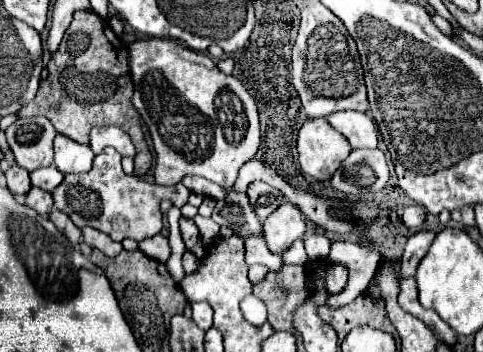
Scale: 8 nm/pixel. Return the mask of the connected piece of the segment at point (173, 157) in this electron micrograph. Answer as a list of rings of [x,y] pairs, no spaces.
[[[146,37],[138,39],[132,45],[128,45],[128,65],[130,65],[130,77],[134,83],[134,95],[132,103],[142,115],[144,123],[148,125],[152,145],[156,151],[156,167],[154,167],[154,181],[158,185],[174,185],[184,175],[200,175],[206,177],[226,189],[226,199],[218,201],[214,207],[212,219],[220,225],[230,227],[236,235],[246,239],[250,233],[262,235],[262,223],[258,215],[254,213],[248,195],[234,191],[234,183],[238,179],[240,167],[254,159],[258,147],[260,147],[260,123],[258,123],[258,105],[254,97],[246,91],[246,87],[234,77],[224,75],[210,55],[196,53],[172,39],[158,39],[158,37]]]

